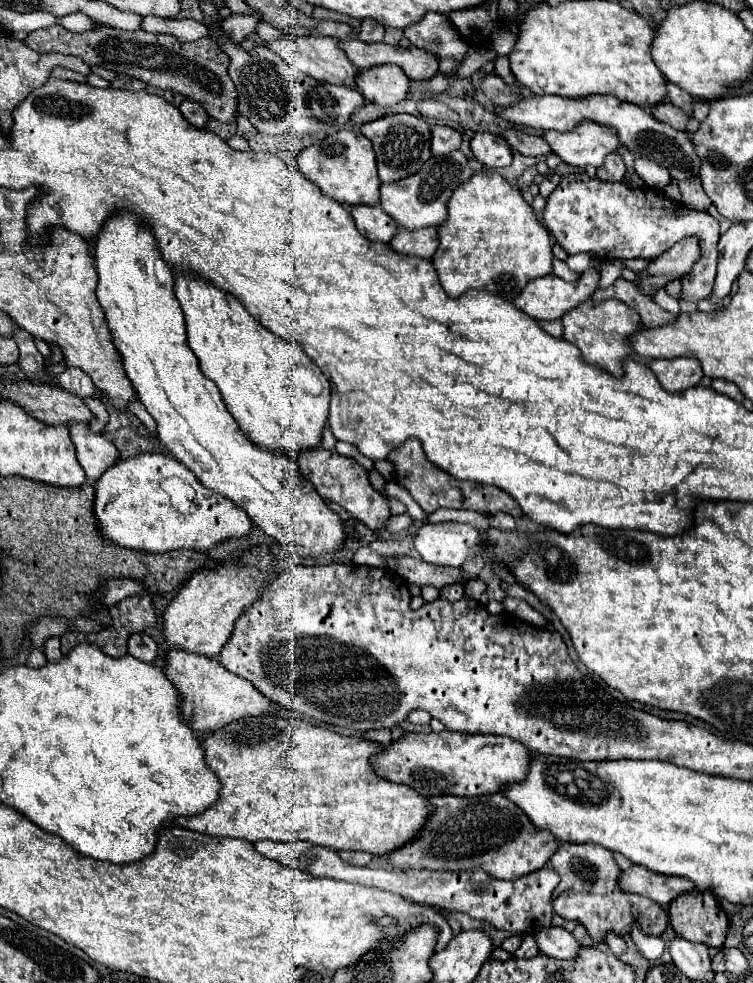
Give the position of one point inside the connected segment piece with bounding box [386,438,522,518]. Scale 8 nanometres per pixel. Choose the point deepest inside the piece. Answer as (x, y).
(432, 488)

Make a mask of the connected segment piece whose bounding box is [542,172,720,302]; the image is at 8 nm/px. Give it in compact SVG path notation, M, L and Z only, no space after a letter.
M574 172L562 176L562 182L548 198L542 224L568 254L588 252L600 260L650 260L672 248L678 240L686 236L698 236L702 258L692 266L690 274L682 278L682 296L684 300L696 302L708 298L712 292L718 256L716 244L720 238L718 222L708 212L694 212L680 202L668 200L660 190L632 190L620 182L602 182L600 178L590 178L586 172Z

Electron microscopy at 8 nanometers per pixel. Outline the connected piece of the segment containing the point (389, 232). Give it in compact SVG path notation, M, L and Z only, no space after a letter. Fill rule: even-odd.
M368 204L350 206L350 214L352 214L360 234L368 236L368 240L390 242L398 230L396 222L378 204L374 204L374 206L368 206Z

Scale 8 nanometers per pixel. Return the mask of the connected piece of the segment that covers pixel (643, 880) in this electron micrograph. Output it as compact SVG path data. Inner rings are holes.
M630 866L628 870L624 870L618 878L618 884L622 892L646 896L660 906L668 906L678 894L696 888L690 880L676 876L660 876L658 872L648 872L640 866Z

